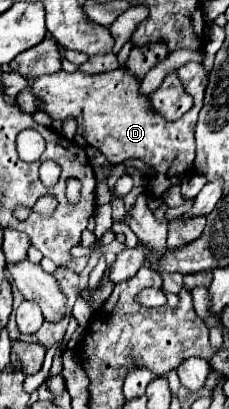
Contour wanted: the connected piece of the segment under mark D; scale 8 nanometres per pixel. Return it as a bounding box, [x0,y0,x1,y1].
[16,62,208,198]

